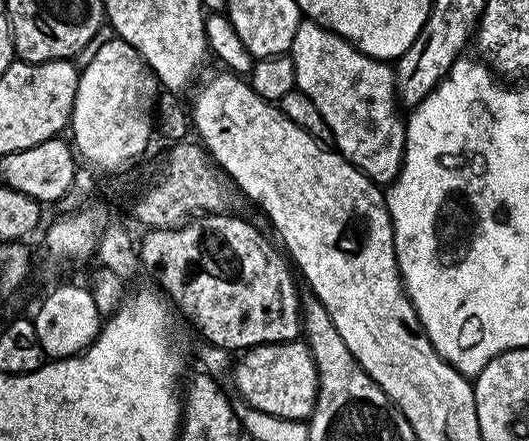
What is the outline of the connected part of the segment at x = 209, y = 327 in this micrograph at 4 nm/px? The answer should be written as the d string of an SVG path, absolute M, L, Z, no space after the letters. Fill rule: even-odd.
M200 214L199 223L184 222L179 226L179 235L167 235L167 263L151 263L150 278L155 278L162 294L191 318L192 325L207 338L204 340L210 346L242 353L249 347L266 343L298 340L301 335L301 294L295 288L292 264L253 224L231 214Z

